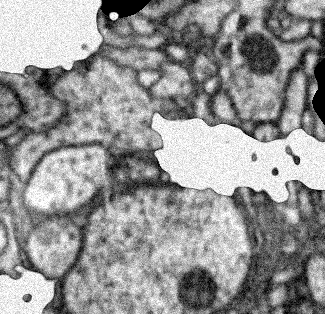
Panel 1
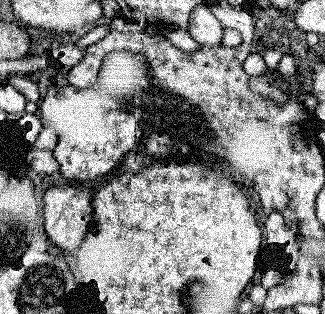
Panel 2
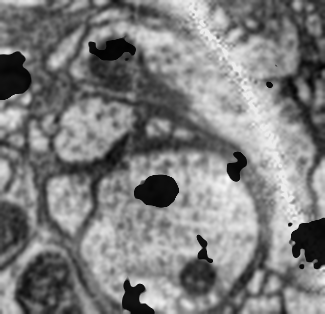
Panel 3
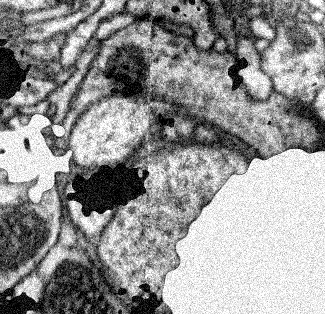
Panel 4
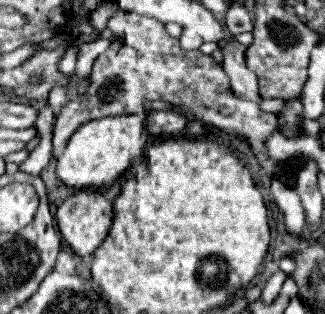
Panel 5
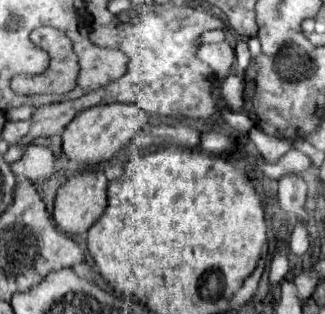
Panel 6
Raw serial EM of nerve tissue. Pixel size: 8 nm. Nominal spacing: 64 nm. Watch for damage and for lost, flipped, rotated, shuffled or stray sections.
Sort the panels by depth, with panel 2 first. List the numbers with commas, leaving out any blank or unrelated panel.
2, 3, 4, 5, 1, 6

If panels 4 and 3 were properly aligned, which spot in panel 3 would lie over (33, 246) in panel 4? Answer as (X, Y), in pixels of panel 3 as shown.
(13, 241)

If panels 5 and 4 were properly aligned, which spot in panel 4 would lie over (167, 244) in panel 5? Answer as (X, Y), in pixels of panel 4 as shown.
(174, 224)

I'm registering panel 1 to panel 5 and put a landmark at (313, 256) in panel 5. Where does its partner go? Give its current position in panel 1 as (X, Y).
(295, 272)

